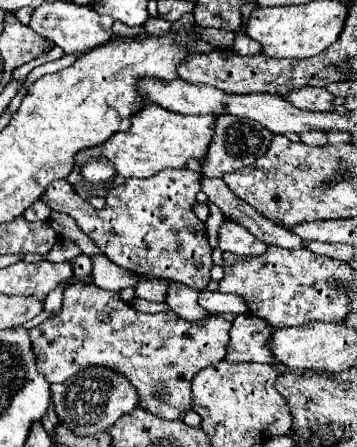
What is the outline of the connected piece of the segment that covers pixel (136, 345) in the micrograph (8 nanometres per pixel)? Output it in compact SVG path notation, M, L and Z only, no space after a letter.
M80 255L72 265L76 283L64 291L62 311L40 327L30 329L38 373L48 383L64 383L84 367L112 367L122 371L136 387L140 407L162 419L182 419L184 409L192 407L190 383L194 375L224 359L230 321L210 315L190 323L172 311L158 315L134 311L118 293L102 291L94 283L84 285L84 277L92 273L90 257Z

